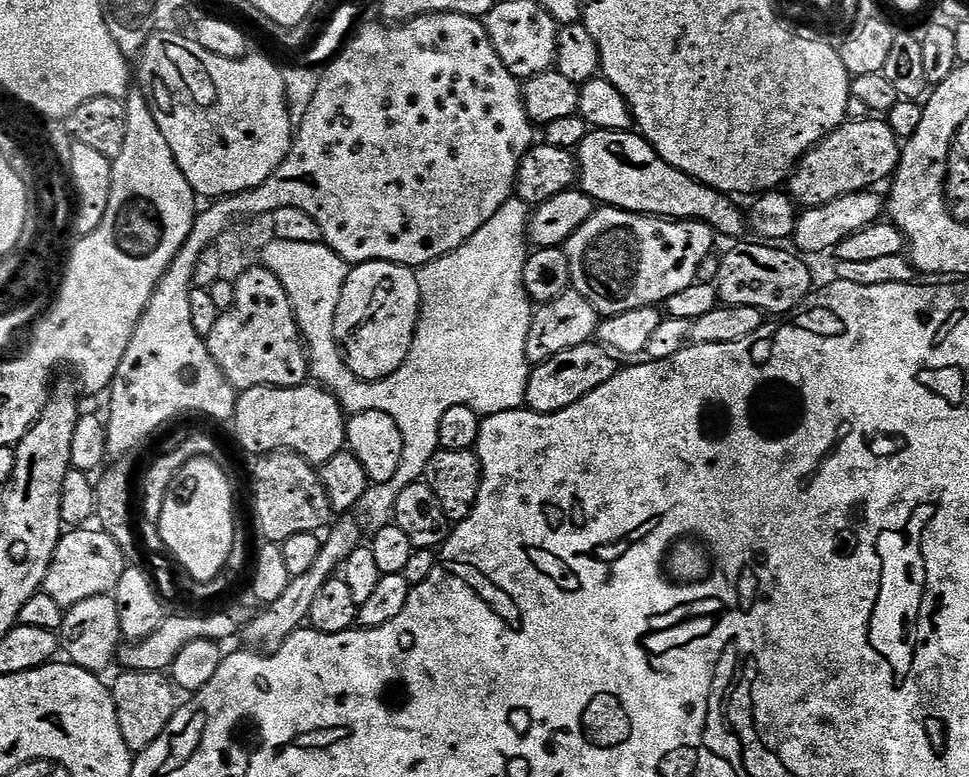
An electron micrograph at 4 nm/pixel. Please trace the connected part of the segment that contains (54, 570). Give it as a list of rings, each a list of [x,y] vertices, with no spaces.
[[[80,526],[75,530],[65,531],[54,550],[50,570],[44,579],[42,591],[50,594],[58,602],[58,606],[65,610],[73,608],[85,598],[109,595],[124,573],[126,557],[118,542],[114,542],[110,533],[93,528]]]

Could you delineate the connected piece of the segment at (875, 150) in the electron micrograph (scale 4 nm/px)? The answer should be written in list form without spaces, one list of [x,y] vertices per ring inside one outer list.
[[[887,119],[848,120],[800,159],[786,181],[787,191],[797,205],[813,208],[846,194],[875,189],[880,186],[876,184],[884,179],[885,183],[895,173],[901,151],[901,137],[888,125]]]

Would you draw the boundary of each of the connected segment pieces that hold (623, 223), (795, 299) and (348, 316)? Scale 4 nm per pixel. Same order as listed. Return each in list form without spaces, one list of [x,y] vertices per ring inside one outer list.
[[[600,206],[569,238],[566,251],[573,265],[580,267],[581,264],[584,267],[584,276],[592,287],[591,295],[597,301],[605,300],[612,304],[612,312],[625,312],[663,305],[674,294],[678,294],[678,290],[686,290],[686,286],[697,283],[698,270],[704,259],[713,255],[712,243],[715,240],[718,240],[717,233],[711,225],[701,220],[671,220],[646,216],[643,212]]]
[[[755,242],[756,244],[740,244],[737,248],[732,248],[728,253],[723,253],[722,259],[720,261],[720,278],[718,281],[718,287],[720,290],[720,296],[725,305],[733,304],[734,306],[754,306],[762,310],[766,314],[787,314],[792,311],[793,308],[797,308],[802,301],[806,299],[807,296],[813,291],[814,283],[812,284],[812,272],[803,264],[801,257],[797,255],[795,251],[789,250],[787,252],[787,247],[784,246],[773,246],[768,242]]]
[[[371,260],[349,271],[336,311],[336,339],[356,377],[375,382],[396,375],[410,354],[419,326],[420,283],[413,269],[405,264]]]

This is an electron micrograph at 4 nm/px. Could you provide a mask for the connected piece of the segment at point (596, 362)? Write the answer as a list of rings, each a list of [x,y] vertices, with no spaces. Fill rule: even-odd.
[[[599,342],[579,344],[570,350],[562,350],[546,362],[535,365],[528,377],[525,405],[533,412],[557,412],[566,406],[574,406],[586,394],[598,390],[602,382],[610,382],[618,371],[617,357]]]

